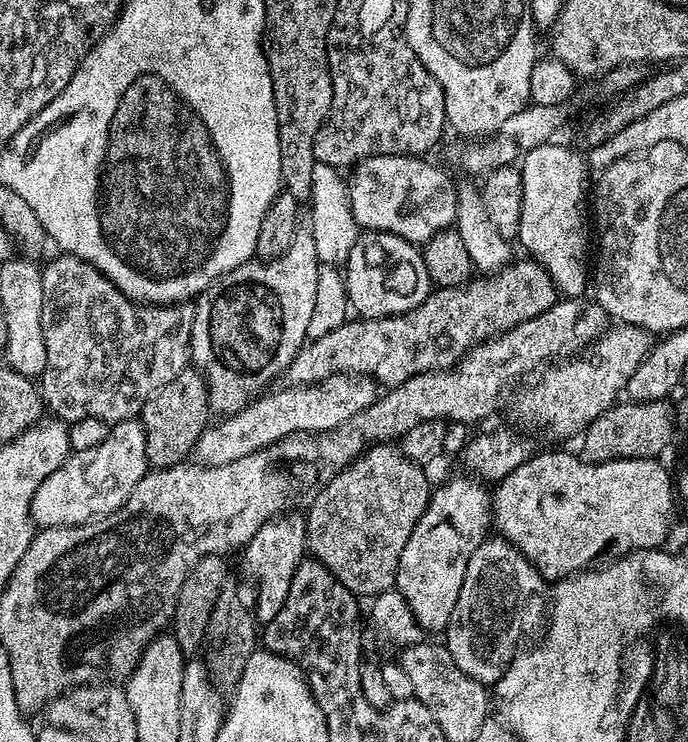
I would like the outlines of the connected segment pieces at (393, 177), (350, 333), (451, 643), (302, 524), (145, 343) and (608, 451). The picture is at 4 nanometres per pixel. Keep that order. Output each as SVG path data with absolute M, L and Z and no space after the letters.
M375 156L361 160L351 169L347 181L350 210L357 225L369 232L392 232L403 240L423 246L439 232L447 232L456 223L457 185L440 168L427 164L427 159L418 156Z
M513 259L499 272L473 278L461 288L436 288L414 310L397 316L349 319L317 340L308 340L290 362L286 373L289 385L317 384L328 376L351 374L371 376L377 385L406 382L418 374L451 368L471 348L530 318L538 318L558 299L551 274L537 260Z
M503 538L492 539L484 539L478 546L478 550L474 550L474 554L466 566L466 578L462 578L462 590L458 590L458 602L454 602L454 614L450 614L450 622L446 629L446 637L448 636L446 646L450 650L454 662L458 662L458 670L462 670L470 678L474 678L479 684L485 686L494 686L502 679L504 672L512 665L512 661L516 659L518 653L521 650L527 649L541 635L542 629L546 624L546 588L544 592L546 581L544 577L538 574L538 570L534 565L513 544L508 543Z
M281 514L267 520L250 538L250 542L242 549L244 564L256 583L255 619L261 625L270 623L274 614L282 610L282 602L286 602L286 594L290 594L290 578L294 578L294 570L306 556L306 520L300 514Z
M56 254L56 257L48 265L46 263L43 265L42 271L44 273L42 278L42 294L44 295L44 301L42 302L42 338L46 338L46 370L38 378L38 387L41 396L44 397L47 411L55 419L73 424L82 418L98 418L99 420L105 420L111 426L117 424L120 420L139 417L140 411L143 410L144 404L149 398L159 388L166 386L174 378L178 378L178 374L189 367L192 355L192 327L194 326L194 314L196 313L195 307L191 303L137 304L126 294L122 294L122 290L118 290L118 286L114 286L114 282L110 282L110 278L106 278L98 269L90 266L90 262L86 262L77 256Z
M628 400L613 405L583 433L583 457L592 464L601 464L608 461L632 460L634 457L654 458L661 455L660 452L672 438L672 412L669 406L667 401L661 400L652 403Z

